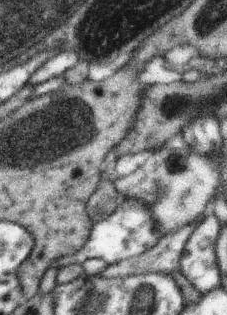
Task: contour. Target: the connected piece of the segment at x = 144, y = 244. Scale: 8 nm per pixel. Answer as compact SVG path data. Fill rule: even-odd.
M125 199L118 210L110 216L94 223L93 233L82 248L72 255L58 257L49 267L62 268L68 264L83 264L88 259L102 259L108 264L114 264L146 252L160 240L159 232L155 229L152 213L145 207L143 201Z

